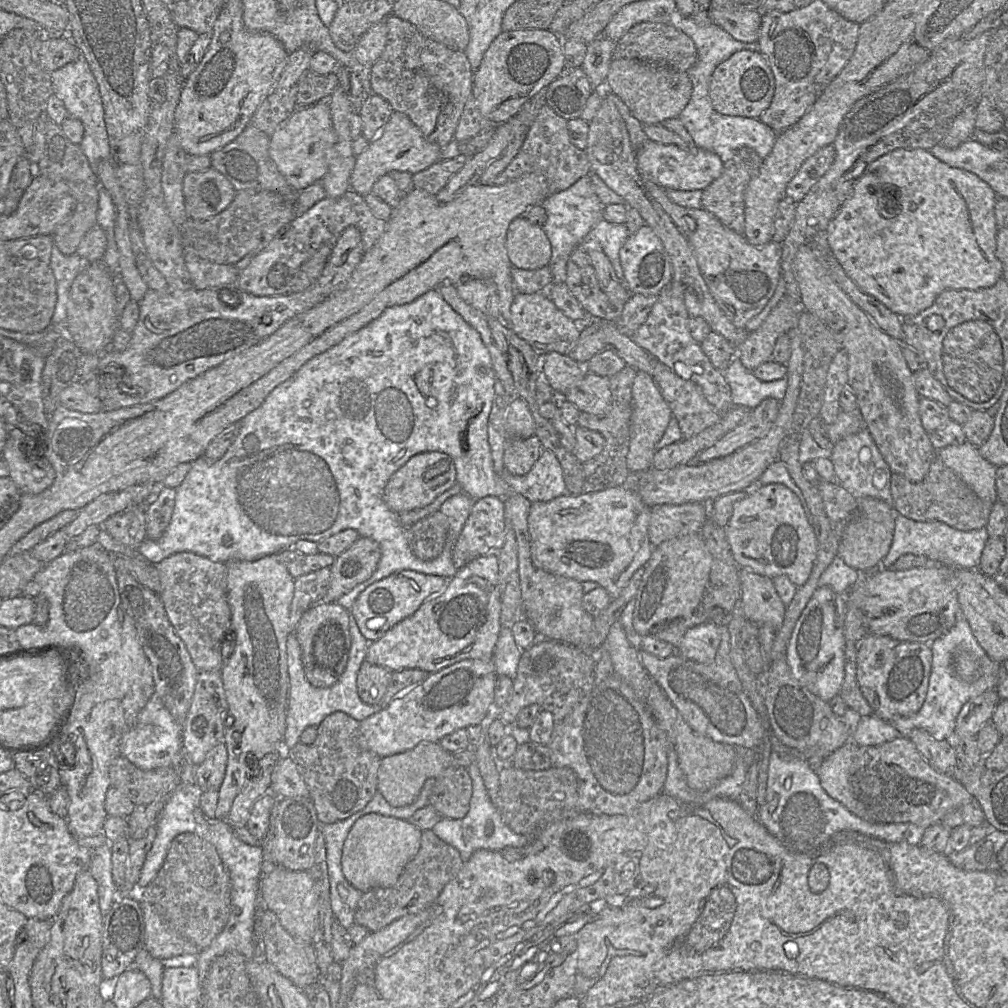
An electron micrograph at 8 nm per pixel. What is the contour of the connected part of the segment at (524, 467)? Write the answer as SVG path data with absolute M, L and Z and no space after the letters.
M536 435L528 438L508 437L504 444L504 467L512 475L525 475L539 459L542 450Z

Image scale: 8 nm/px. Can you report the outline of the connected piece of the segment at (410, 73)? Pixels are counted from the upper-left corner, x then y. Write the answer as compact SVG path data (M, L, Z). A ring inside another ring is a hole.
M390 14L384 19L387 28L387 42L381 56L371 65L370 86L373 94L384 98L394 112L406 114L420 129L424 138L444 149L454 134L466 101L472 94L473 70L464 51L452 49L440 42L422 35L408 21Z

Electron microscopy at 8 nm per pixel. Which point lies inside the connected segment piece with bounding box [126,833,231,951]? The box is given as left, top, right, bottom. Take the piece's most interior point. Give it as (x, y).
(191, 892)

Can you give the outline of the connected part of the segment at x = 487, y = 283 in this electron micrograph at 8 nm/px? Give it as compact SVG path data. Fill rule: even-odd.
M465 277L456 285L458 295L489 318L499 318L497 286L491 280Z

